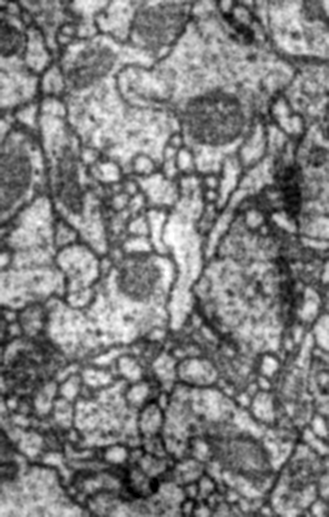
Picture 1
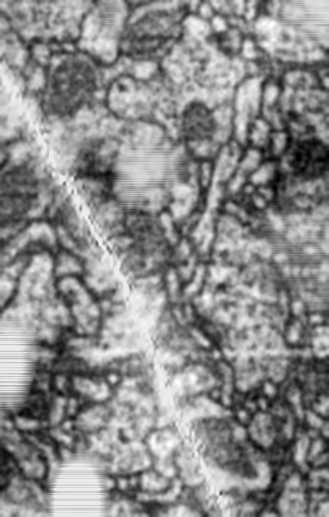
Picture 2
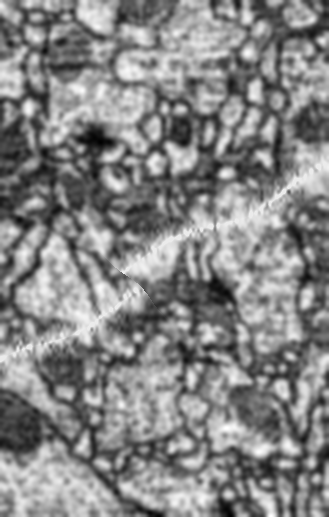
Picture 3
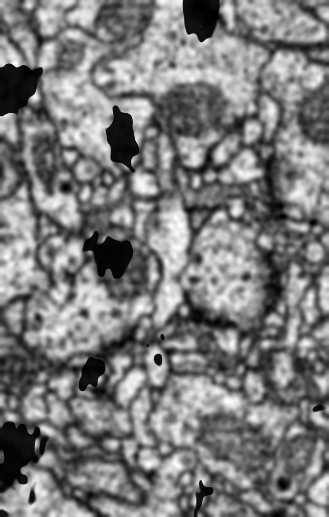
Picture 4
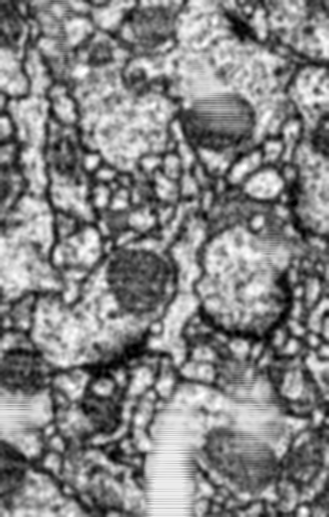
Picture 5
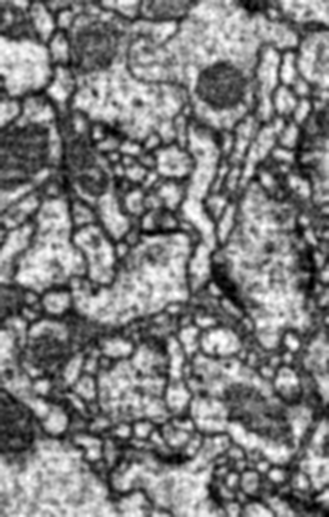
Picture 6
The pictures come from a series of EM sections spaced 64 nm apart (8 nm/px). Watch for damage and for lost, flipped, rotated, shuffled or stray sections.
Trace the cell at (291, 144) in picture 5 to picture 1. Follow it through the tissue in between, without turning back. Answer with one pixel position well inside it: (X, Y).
(294, 126)

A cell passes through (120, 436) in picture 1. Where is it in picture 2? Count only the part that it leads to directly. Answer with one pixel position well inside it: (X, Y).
(110, 436)

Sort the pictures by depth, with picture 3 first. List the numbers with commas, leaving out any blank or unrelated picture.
3, 2, 6, 1, 4, 5

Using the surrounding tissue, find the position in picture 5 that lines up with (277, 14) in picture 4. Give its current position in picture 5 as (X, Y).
(307, 30)

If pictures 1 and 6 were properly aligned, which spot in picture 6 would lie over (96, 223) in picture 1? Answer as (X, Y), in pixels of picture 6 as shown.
(111, 198)

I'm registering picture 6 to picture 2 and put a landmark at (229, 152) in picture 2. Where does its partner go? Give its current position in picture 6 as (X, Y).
(251, 113)

